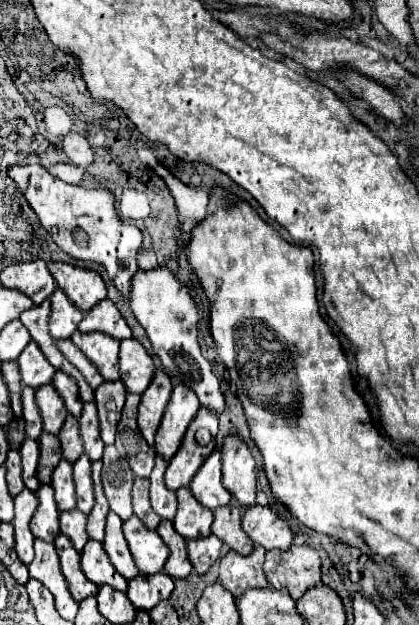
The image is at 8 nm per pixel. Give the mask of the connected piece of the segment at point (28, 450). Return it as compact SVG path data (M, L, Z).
M27 439L21 449L19 449L21 457L23 457L23 483L27 489L37 491L39 489L39 479L37 479L37 461L39 461L39 443L33 439Z

